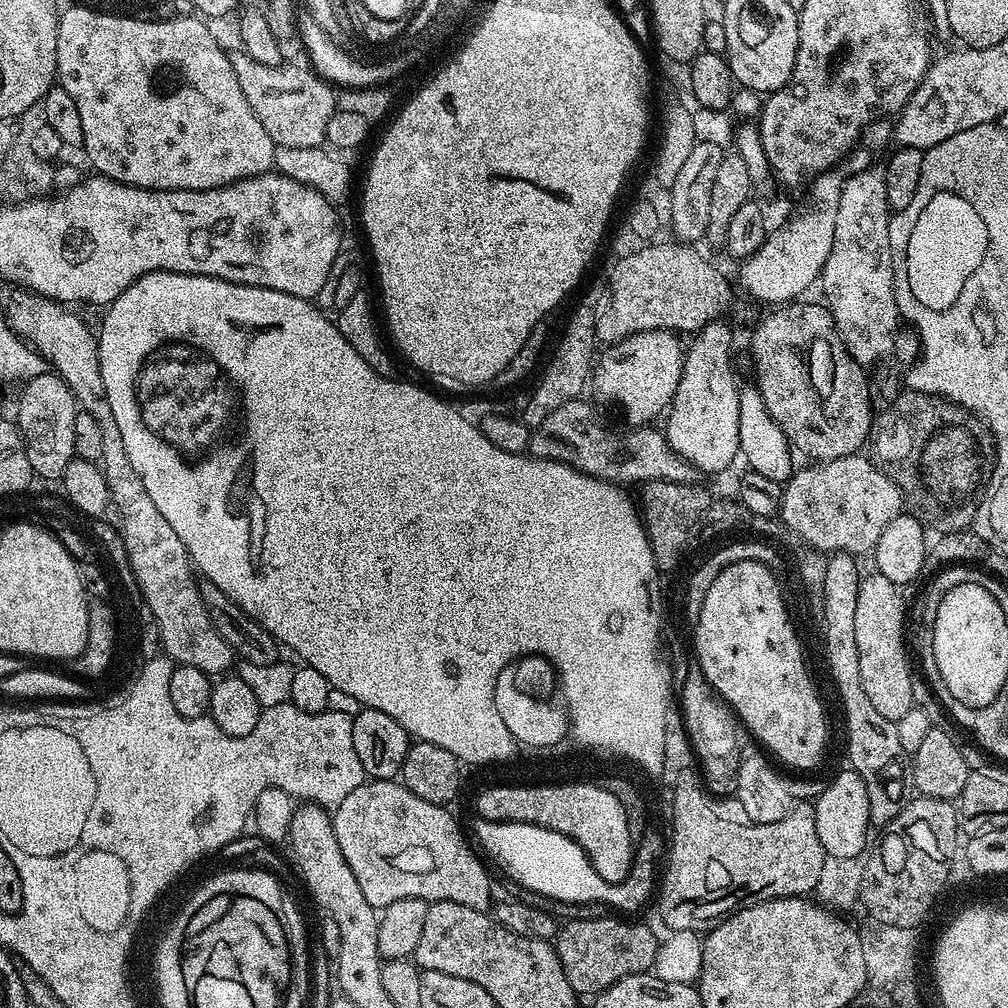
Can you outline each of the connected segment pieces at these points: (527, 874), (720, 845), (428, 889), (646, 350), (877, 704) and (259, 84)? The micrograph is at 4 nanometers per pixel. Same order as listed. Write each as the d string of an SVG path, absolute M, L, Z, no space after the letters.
M473 819L472 828L476 831L475 843L482 849L483 855L489 861L493 860L510 879L516 884L521 884L521 889L537 892L543 896L550 898L558 898L559 900L569 900L570 902L602 902L611 906L613 909L621 908L621 913L632 914L635 908L640 908L648 900L648 895L653 895L654 889L658 884L658 868L656 872L656 863L662 860L662 844L660 848L660 836L654 830L648 830L639 843L635 845L634 855L632 858L632 869L628 872L628 876L620 884L611 884L606 882L606 878L602 878L594 870L594 866L588 861L588 855L584 849L580 848L570 838L566 838L562 834L552 832L548 828L540 828L536 824L503 824L500 820L481 820Z
M689 770L678 774L671 788L672 845L669 848L667 845L666 848L668 869L665 872L663 869L662 883L658 888L658 911L665 919L666 926L673 932L694 931L700 934L709 927L708 920L719 921L741 906L761 904L763 900L773 900L779 896L807 897L815 893L826 853L818 838L816 810L811 803L796 803L792 811L780 821L769 824L739 824L736 820L719 816L712 809L713 797L705 788L699 771Z
M369 779L362 786L358 786L358 790L346 794L346 798L342 798L342 802L336 805L331 813L331 818L334 834L338 838L338 846L342 848L342 858L346 858L346 866L350 866L350 870L354 870L354 878L358 878L358 886L362 886L362 894L366 894L366 902L370 902L372 908L383 910L398 899L422 899L427 902L433 900L458 902L458 906L470 906L470 910L478 910L479 912L488 912L493 907L492 880L488 877L487 870L484 869L485 861L478 855L477 849L473 847L470 840L470 845L468 845L468 840L464 837L464 832L460 829L459 822L448 811L449 809L445 805L426 802L426 798L418 798L418 794L414 794L405 784L396 780Z
M657 330L654 332L635 332L632 336L619 341L615 346L607 349L610 354L610 367L616 371L617 377L624 378L624 390L622 389L622 405L628 411L629 425L648 426L656 419L667 413L674 394L678 390L678 382L682 378L684 369L685 349L680 348L681 337L671 330Z
M878 571L872 576L865 575L858 590L858 607L854 610L854 638L858 642L858 666L862 674L862 690L866 690L866 698L874 705L874 710L887 720L897 720L906 714L906 710L914 707L912 700L912 672L908 669L910 652L906 647L906 600L900 597L901 589L890 578Z
M242 50L231 53L234 75L238 77L238 86L242 94L254 110L255 116L265 127L266 132L277 146L290 148L312 148L322 146L326 142L326 124L337 111L338 103L334 96L335 89L327 81L321 79L316 73L306 66L280 65L278 67L265 66L260 62L254 62Z

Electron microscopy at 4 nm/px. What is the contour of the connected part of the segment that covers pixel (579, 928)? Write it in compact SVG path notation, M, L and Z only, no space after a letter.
M611 915L594 918L586 922L569 920L557 931L554 947L562 962L562 970L566 970L566 978L570 978L570 986L581 997L595 998L600 992L605 992L614 982L627 976L639 976L647 973L653 967L657 950L657 940L648 928L647 923L631 924L631 919L612 920Z

